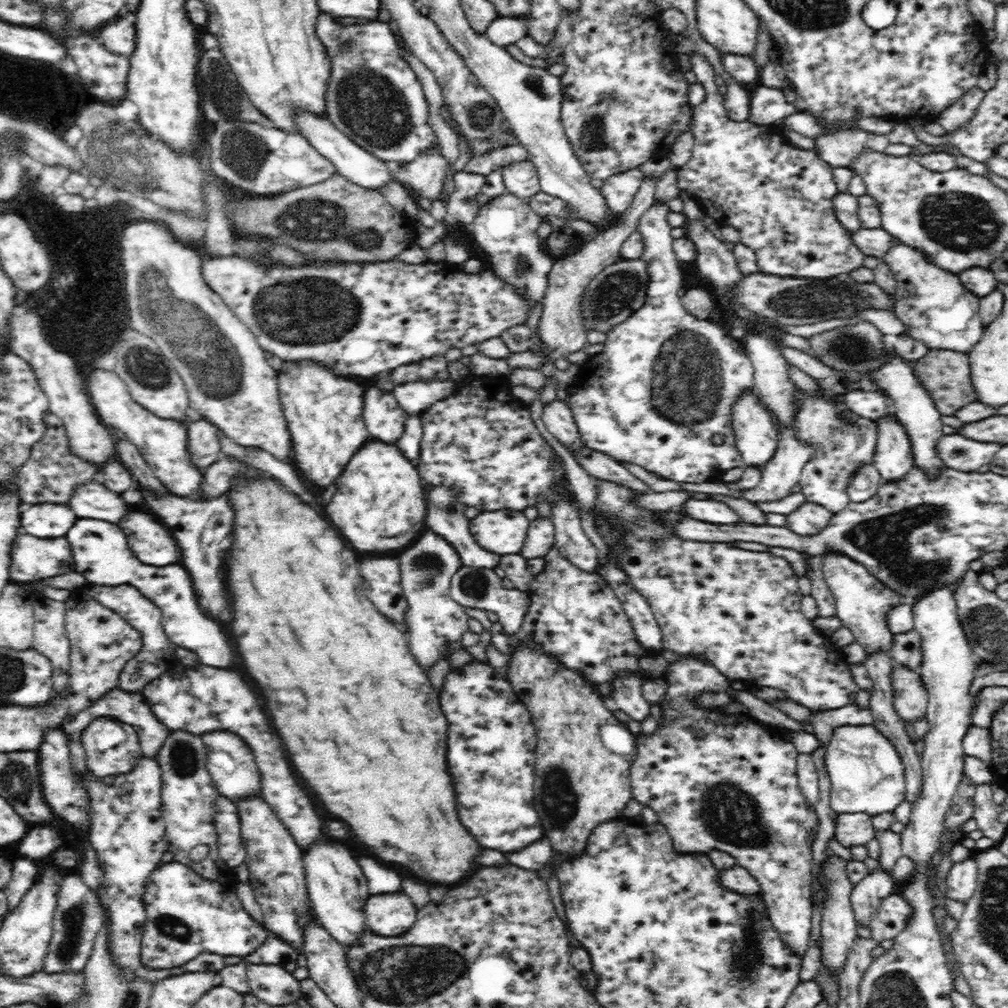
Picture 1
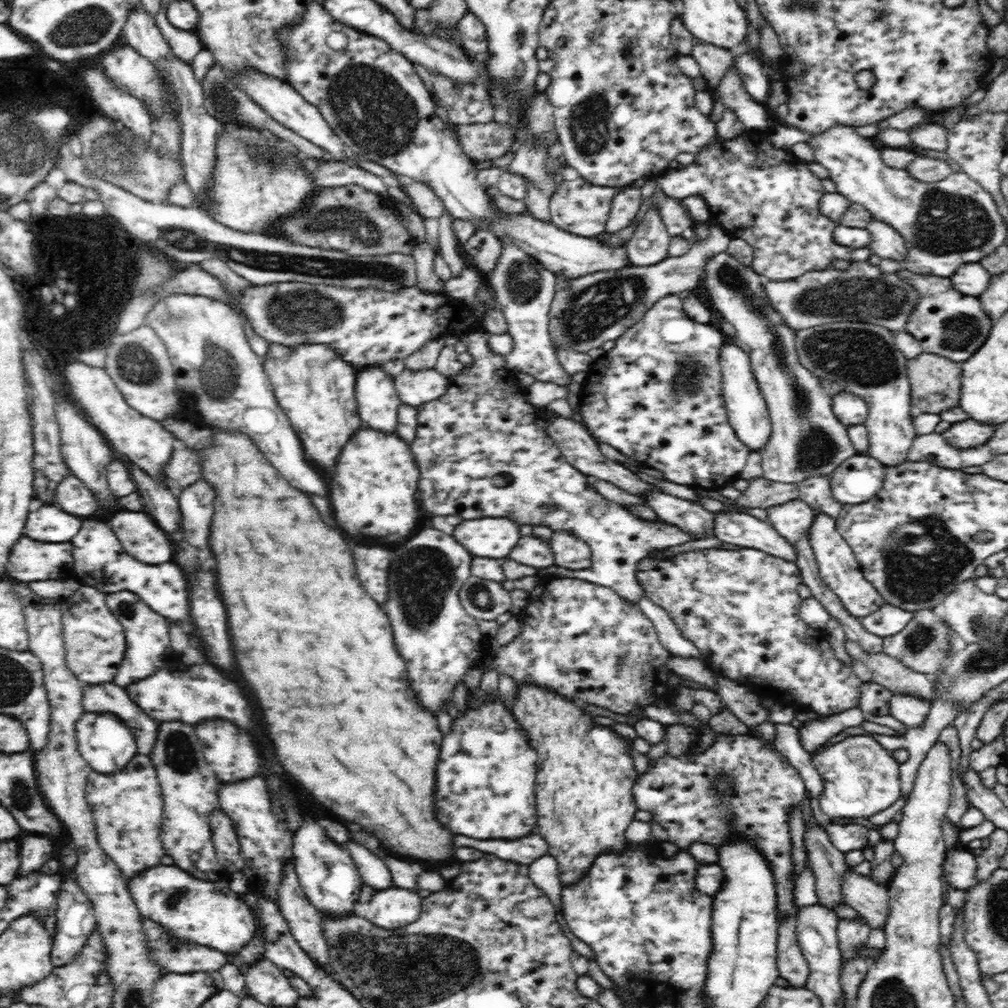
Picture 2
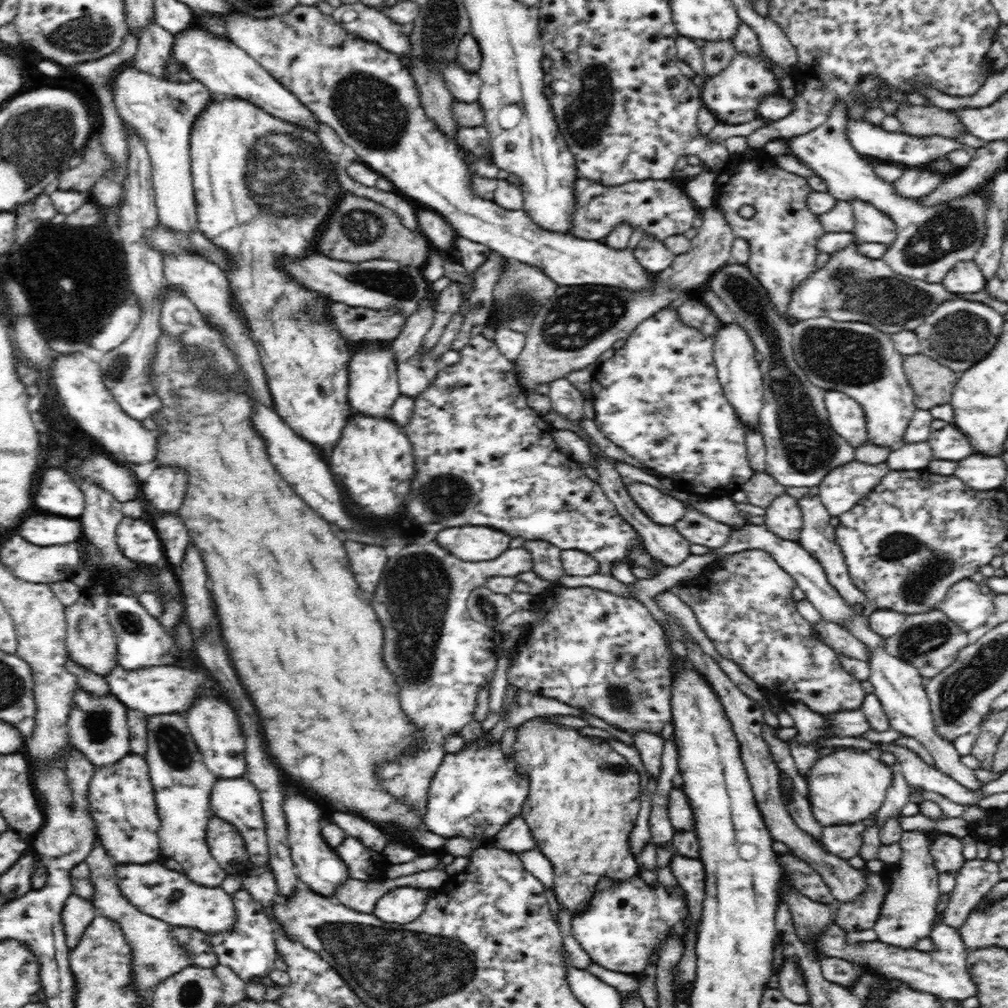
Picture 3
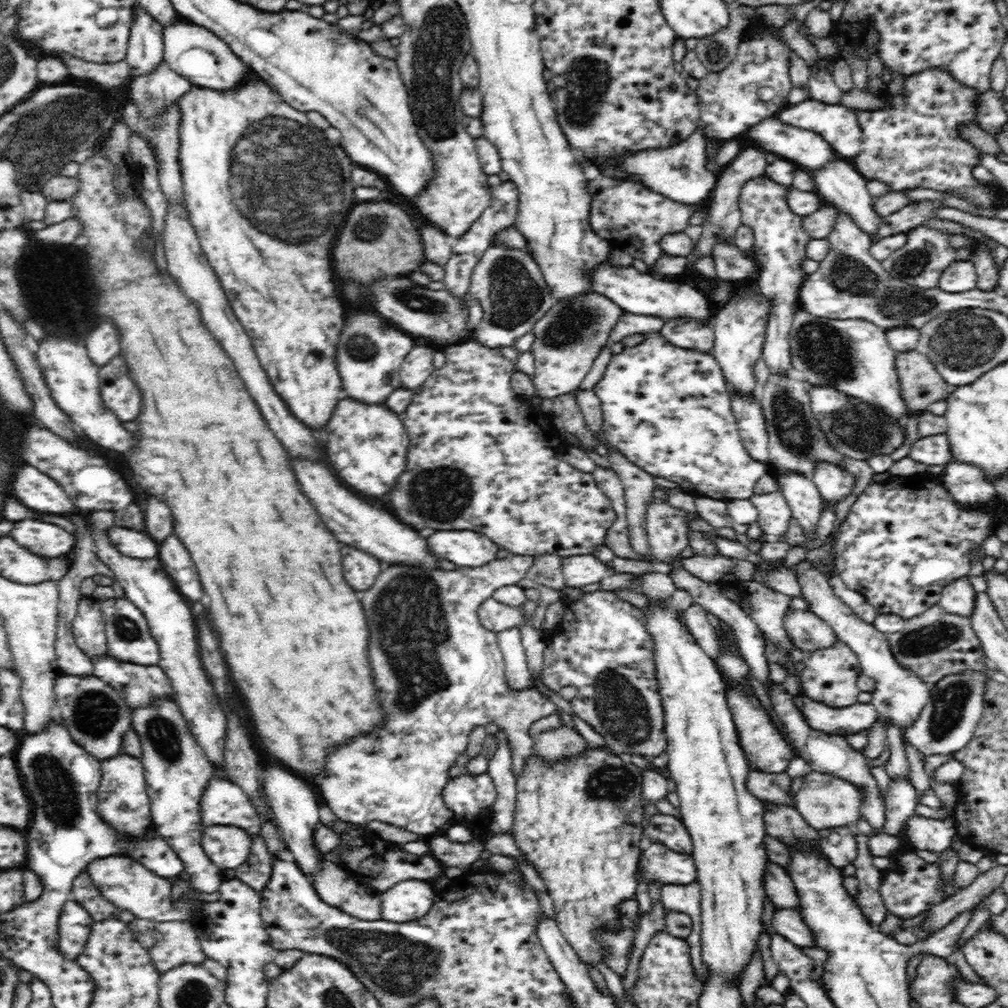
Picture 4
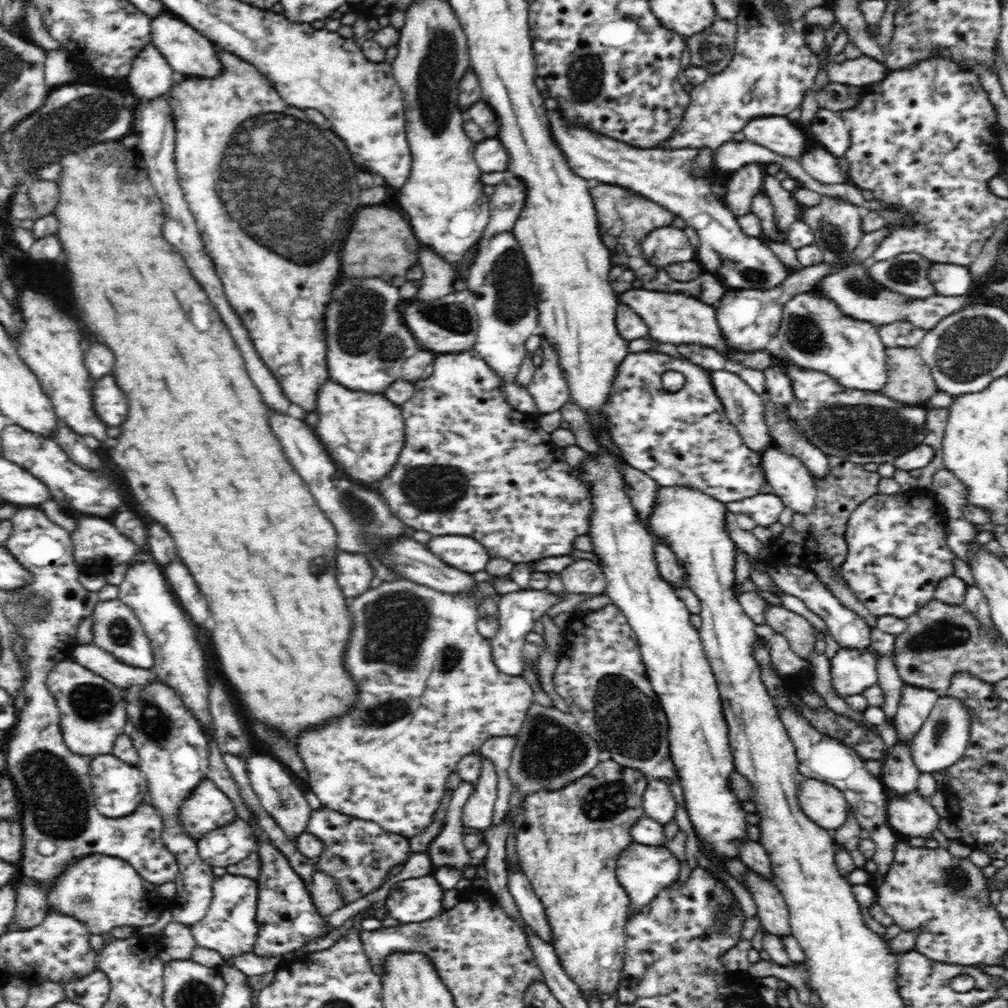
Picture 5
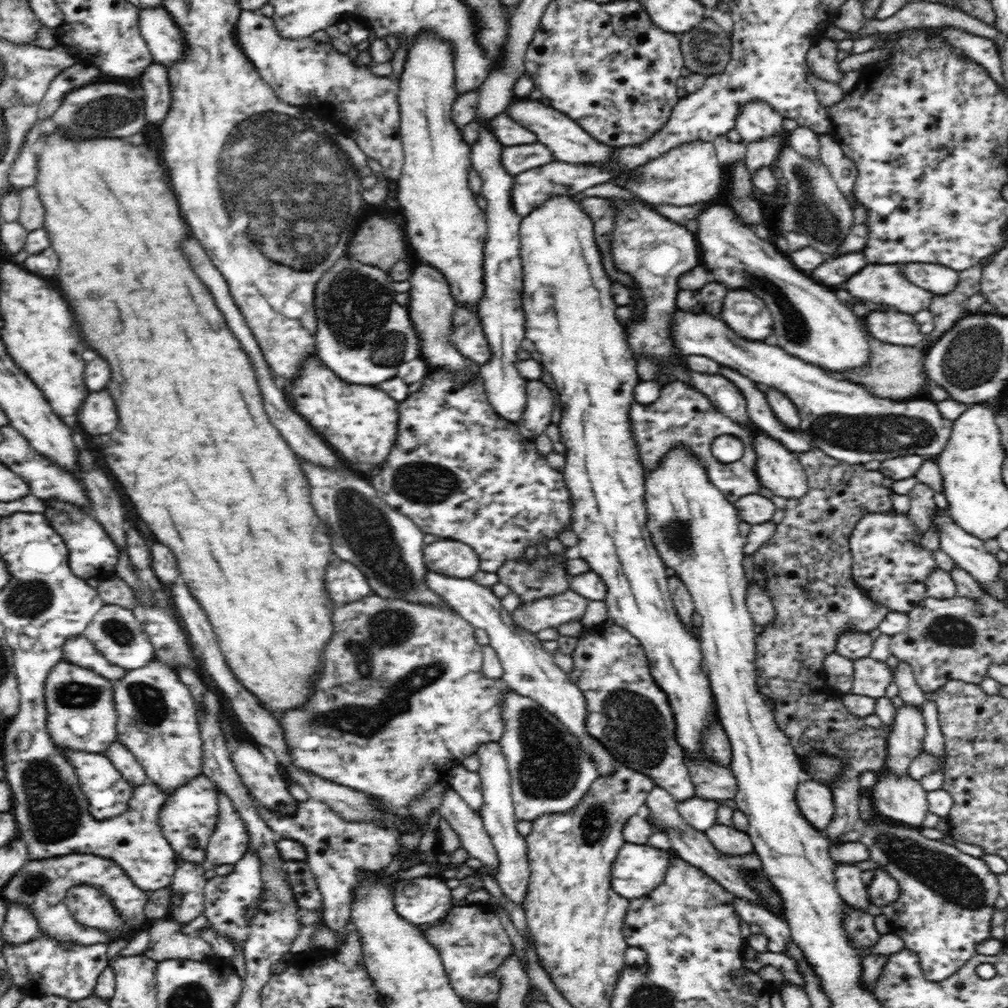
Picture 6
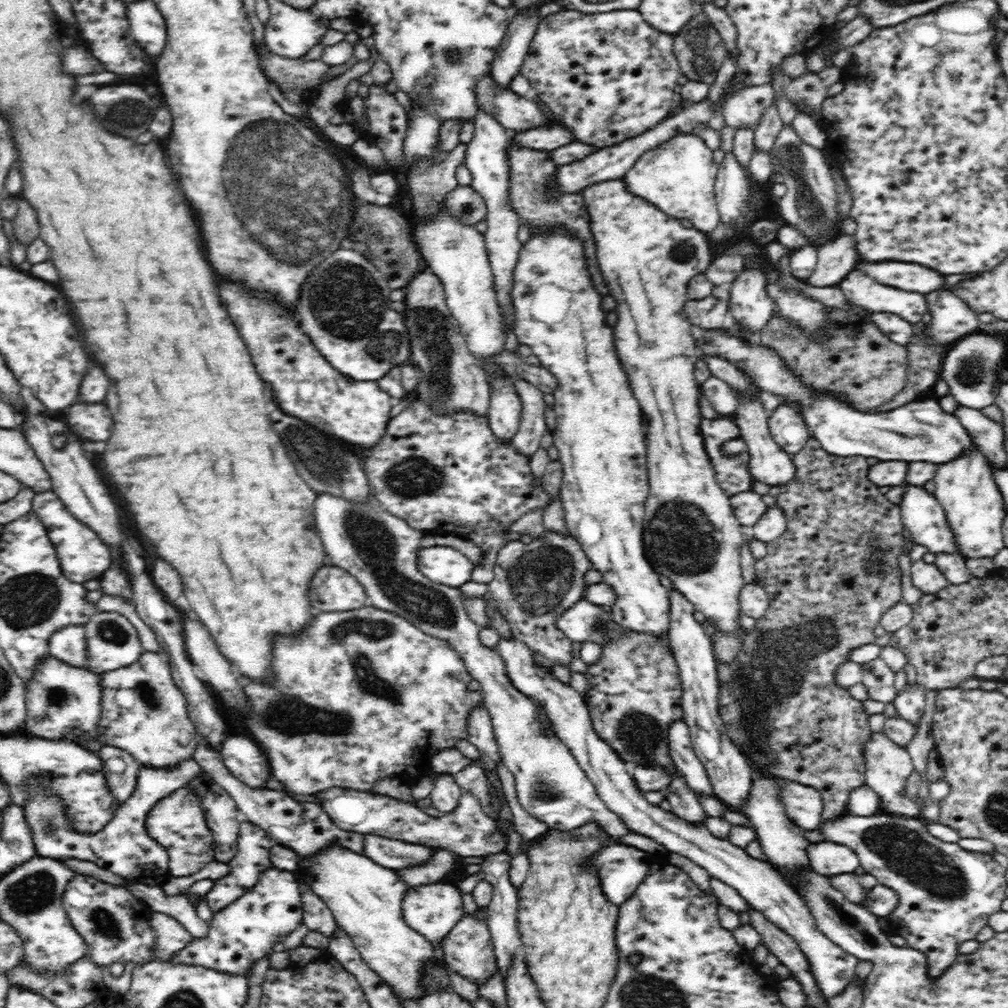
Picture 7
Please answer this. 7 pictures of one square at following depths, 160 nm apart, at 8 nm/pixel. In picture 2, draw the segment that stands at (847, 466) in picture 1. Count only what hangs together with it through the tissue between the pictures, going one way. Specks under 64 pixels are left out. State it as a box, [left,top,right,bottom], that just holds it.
[797,474,843,518]

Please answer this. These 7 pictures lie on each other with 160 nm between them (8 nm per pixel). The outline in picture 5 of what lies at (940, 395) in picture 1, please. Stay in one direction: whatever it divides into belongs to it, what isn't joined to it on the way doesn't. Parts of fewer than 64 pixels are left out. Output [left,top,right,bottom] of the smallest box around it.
[881,347,939,406]

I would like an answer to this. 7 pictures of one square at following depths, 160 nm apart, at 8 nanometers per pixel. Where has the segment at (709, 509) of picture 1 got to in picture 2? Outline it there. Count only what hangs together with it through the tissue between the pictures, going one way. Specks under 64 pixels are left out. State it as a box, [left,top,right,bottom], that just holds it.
[714,512,796,564]

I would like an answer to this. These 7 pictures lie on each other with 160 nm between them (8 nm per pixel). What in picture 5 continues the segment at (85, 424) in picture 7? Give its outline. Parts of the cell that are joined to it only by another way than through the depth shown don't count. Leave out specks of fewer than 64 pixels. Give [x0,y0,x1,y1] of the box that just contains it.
[93,374,128,426]

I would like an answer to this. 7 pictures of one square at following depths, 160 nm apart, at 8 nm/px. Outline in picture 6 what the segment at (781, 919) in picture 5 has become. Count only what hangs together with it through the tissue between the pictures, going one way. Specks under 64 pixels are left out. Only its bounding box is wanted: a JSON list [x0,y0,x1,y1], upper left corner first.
[645,785,767,909]

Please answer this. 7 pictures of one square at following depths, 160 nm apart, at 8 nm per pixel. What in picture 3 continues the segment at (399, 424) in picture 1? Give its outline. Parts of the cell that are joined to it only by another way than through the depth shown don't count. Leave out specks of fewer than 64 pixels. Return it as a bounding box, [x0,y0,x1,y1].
[348,341,401,417]

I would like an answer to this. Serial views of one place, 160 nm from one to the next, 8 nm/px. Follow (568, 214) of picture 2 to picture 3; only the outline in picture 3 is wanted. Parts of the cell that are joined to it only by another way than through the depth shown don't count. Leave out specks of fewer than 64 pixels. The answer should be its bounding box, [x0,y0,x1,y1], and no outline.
[573,177,701,241]

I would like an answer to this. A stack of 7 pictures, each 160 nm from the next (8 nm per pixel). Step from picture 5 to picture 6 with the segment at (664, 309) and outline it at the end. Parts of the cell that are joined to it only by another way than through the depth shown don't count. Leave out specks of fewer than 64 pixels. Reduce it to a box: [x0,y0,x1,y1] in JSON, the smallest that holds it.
[670,308,954,464]

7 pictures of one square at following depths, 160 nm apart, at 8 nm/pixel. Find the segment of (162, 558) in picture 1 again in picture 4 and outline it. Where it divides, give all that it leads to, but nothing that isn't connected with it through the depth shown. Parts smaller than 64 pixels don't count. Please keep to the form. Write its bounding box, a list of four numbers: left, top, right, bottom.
[106,526,158,559]

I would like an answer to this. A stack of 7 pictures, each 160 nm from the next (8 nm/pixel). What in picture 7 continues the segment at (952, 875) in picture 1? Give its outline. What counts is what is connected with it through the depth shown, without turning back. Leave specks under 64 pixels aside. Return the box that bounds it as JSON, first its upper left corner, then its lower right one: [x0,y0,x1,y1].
[865,733,920,818]

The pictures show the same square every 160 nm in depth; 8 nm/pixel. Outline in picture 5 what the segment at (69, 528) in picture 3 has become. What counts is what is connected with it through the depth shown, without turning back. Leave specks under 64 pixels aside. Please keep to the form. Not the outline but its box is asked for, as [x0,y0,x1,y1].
[6,508,178,887]

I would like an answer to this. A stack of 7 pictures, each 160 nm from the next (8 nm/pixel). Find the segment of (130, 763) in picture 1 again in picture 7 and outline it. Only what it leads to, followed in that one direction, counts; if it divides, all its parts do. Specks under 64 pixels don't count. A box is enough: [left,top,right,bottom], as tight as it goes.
[24,655,106,753]

